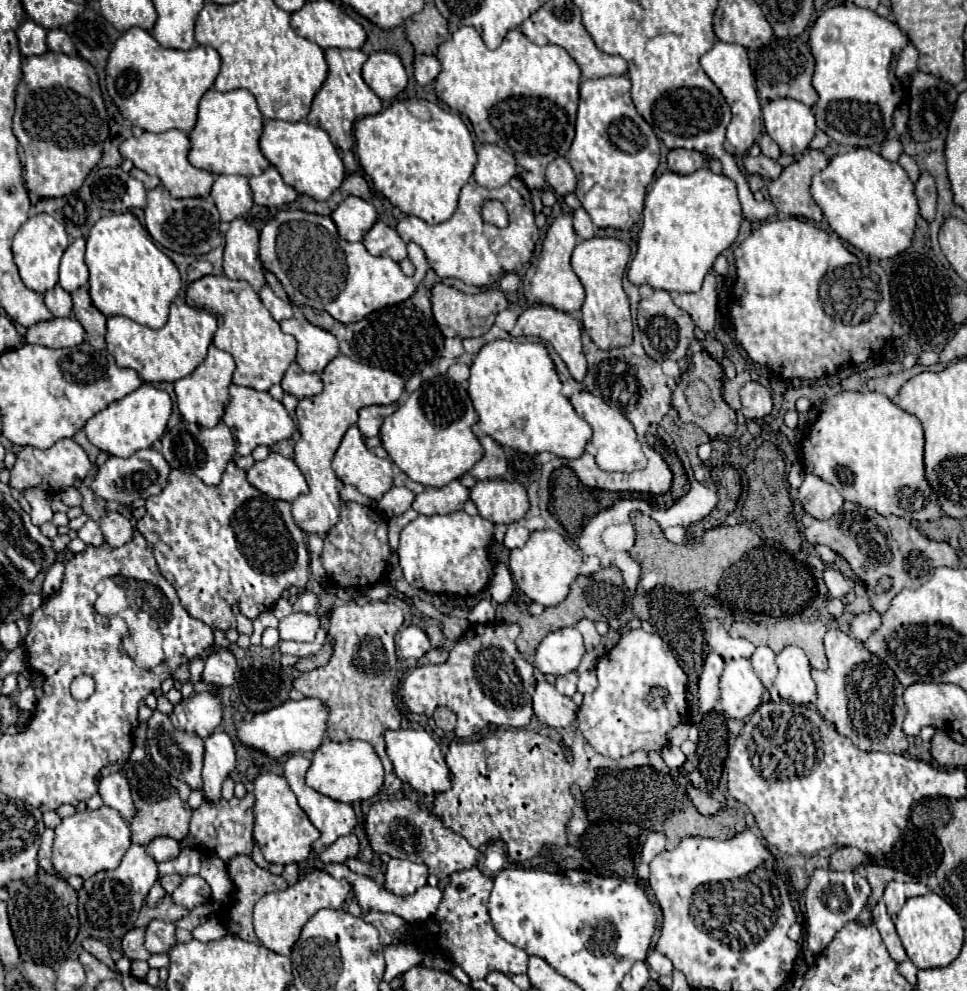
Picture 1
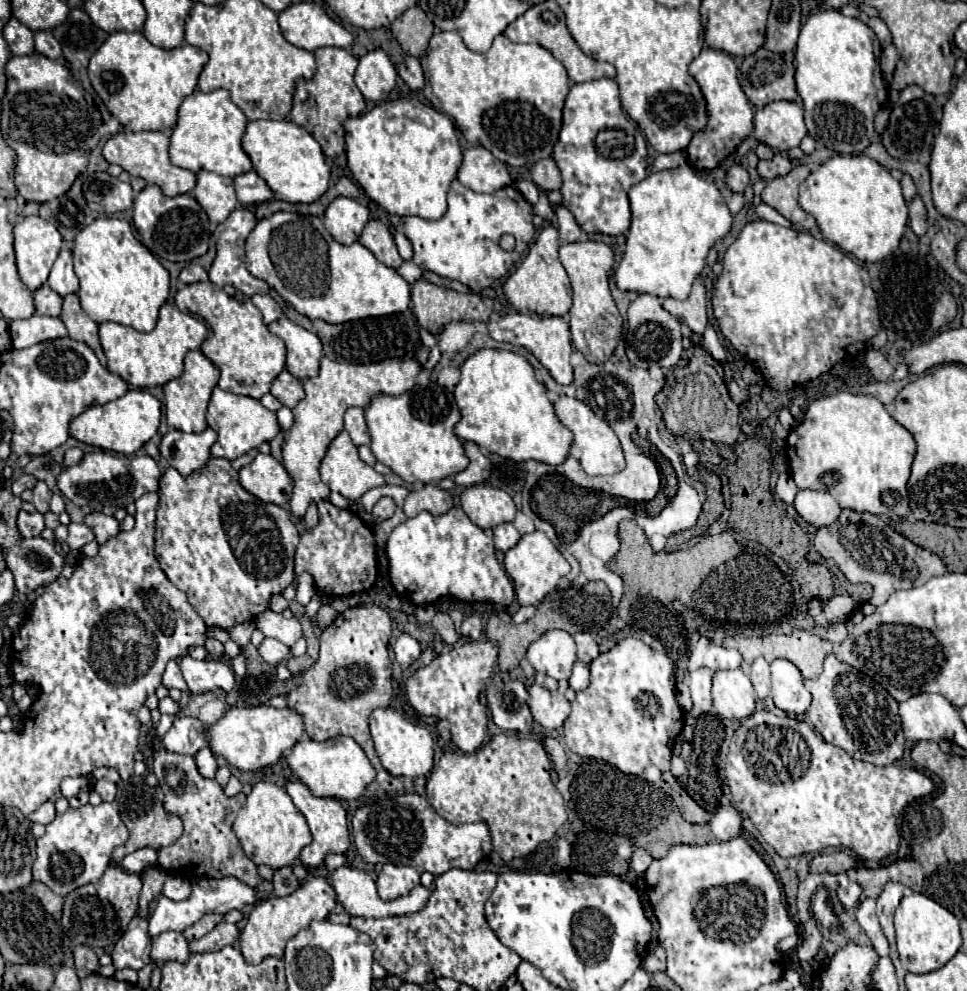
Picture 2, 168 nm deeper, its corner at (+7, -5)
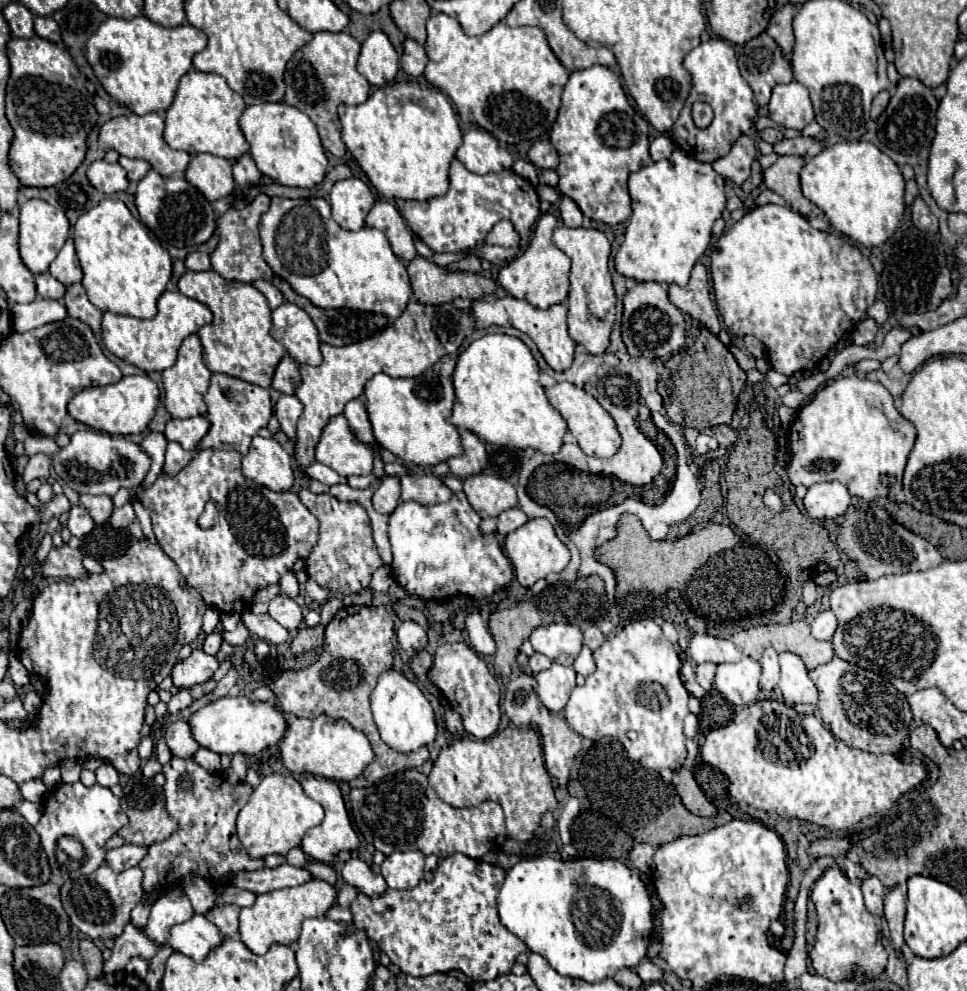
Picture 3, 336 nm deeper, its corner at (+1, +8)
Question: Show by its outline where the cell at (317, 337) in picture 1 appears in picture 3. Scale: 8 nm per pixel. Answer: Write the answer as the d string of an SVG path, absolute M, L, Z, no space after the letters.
M283 302L271 314L271 336L287 348L287 354L299 364L319 366L319 332L305 310Z

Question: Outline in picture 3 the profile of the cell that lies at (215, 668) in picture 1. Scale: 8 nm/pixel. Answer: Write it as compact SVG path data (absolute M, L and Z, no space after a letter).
M195 648L187 660L181 660L175 664L171 678L173 678L173 684L177 688L189 690L195 684L207 682L215 674L217 668L219 668L219 662L215 656L209 656L203 650Z

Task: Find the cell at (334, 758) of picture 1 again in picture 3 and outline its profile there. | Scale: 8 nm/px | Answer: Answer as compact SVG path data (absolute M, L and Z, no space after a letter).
M325 714L313 720L291 716L287 720L287 732L279 742L279 754L287 770L309 772L329 780L353 780L369 762L373 762L373 750L367 736L355 730L347 720L335 720Z

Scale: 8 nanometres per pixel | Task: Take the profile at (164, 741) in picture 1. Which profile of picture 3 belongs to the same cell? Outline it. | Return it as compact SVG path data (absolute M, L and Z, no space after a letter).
M171 758L165 766L163 766L163 774L165 774L165 804L167 804L167 812L169 816L177 822L177 830L163 842L155 842L147 848L147 854L143 856L143 860L139 862L139 868L143 870L143 890L145 896L141 900L141 904L149 902L149 896L155 894L161 896L167 890L175 888L177 882L181 882L187 874L197 874L205 880L211 882L225 882L231 874L239 874L239 872L253 872L253 870L261 870L263 868L263 860L251 860L247 856L247 852L243 850L237 832L235 832L235 820L239 810L247 804L253 788L245 782L237 784L229 784L225 778L219 778L211 772L207 772L205 768L201 768L197 762L193 760L181 760L181 758Z

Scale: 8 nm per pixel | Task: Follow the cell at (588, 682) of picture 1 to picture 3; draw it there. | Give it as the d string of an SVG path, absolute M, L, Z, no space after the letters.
M583 646L581 654L575 658L573 668L575 668L575 672L577 672L577 674L583 674L583 676L589 676L589 674L595 670L595 662L593 662L591 650L589 650L587 646Z

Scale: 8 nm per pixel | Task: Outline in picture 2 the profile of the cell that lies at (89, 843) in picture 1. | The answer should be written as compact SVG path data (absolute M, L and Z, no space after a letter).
M101 803L99 807L93 805L83 805L79 809L67 809L63 815L57 815L49 825L47 825L47 833L43 837L37 839L37 859L33 863L33 879L45 883L51 891L55 891L57 895L67 895L71 891L75 891L77 887L85 885L85 883L93 883L97 879L101 879L111 863L111 853L115 847L123 845L129 837L127 827L123 825L119 811L115 809L115 805L111 803Z

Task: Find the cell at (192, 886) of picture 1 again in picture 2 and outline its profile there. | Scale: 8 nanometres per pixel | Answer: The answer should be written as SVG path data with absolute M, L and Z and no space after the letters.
M201 877L201 879L193 879L191 881L191 895L183 901L171 901L167 897L161 897L157 901L157 907L151 913L149 919L149 935L155 937L161 931L183 931L189 925L193 925L195 921L199 921L203 915L207 913L215 913L215 915L223 915L231 909L241 909L247 903L253 903L255 895L253 889L245 883L241 883L235 877L223 877L223 879L211 879L211 877Z

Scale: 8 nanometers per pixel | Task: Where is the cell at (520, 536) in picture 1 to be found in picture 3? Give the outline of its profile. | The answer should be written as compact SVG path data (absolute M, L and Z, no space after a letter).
M519 508L505 510L503 514L497 516L497 532L499 532L501 536L505 536L505 534L509 534L511 530L523 526L527 520L529 520L527 514L523 514Z

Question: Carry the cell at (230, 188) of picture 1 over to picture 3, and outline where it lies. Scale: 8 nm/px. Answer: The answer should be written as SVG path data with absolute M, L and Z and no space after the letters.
M195 154L185 170L185 180L191 182L209 202L225 198L233 190L231 162L213 154Z

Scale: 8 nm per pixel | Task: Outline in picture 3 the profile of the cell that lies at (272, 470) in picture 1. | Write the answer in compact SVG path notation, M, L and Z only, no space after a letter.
M255 436L249 454L243 458L243 476L273 492L293 486L293 458L273 438Z

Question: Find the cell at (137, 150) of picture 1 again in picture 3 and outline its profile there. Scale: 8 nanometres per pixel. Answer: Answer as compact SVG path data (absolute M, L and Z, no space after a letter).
M151 112L145 116L127 114L127 116L115 116L107 120L99 130L99 146L103 150L117 150L121 156L127 156L127 158L147 160L153 166L153 170L163 176L181 174L191 160L187 152L171 150L167 146L167 142L163 140L163 118L157 112Z

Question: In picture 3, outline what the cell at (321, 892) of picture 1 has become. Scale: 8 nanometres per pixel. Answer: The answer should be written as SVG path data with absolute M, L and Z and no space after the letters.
M311 880L295 888L281 888L257 896L255 904L239 914L241 942L255 954L265 954L271 944L291 946L299 940L301 922L305 918L321 918L335 902L335 888L325 880Z

